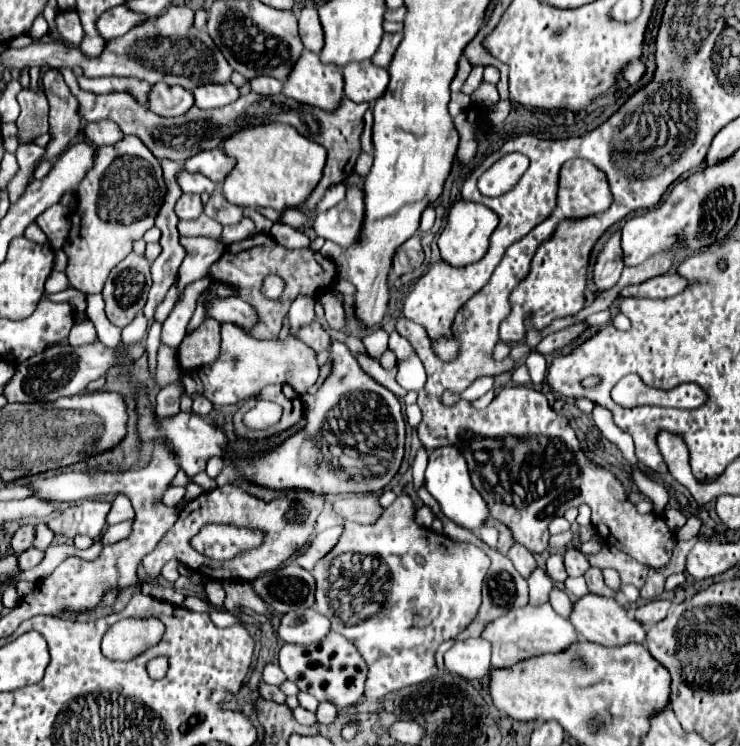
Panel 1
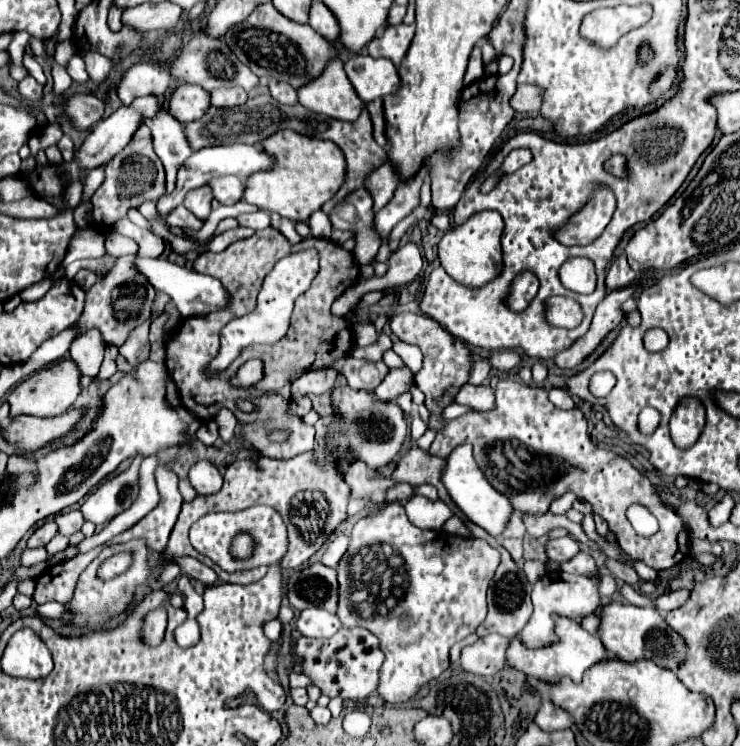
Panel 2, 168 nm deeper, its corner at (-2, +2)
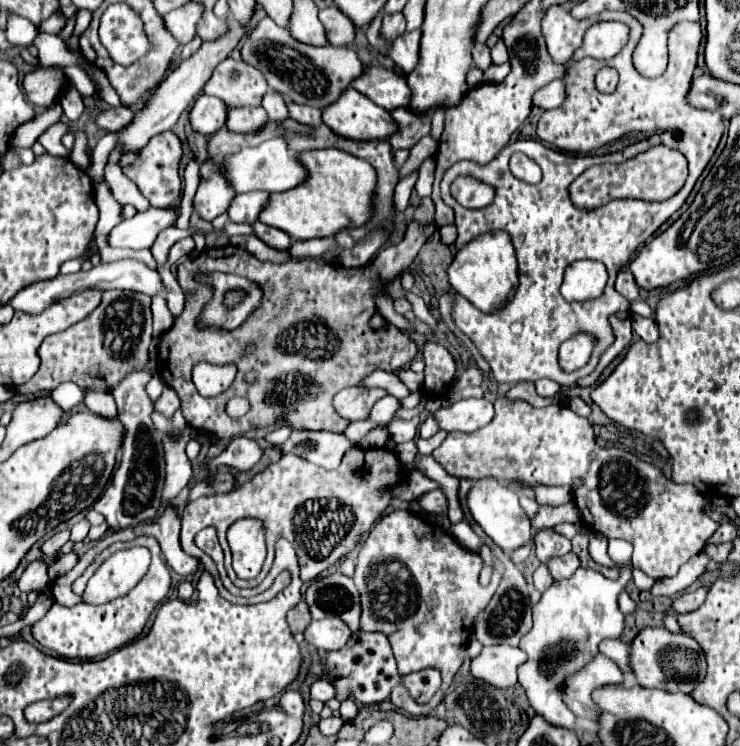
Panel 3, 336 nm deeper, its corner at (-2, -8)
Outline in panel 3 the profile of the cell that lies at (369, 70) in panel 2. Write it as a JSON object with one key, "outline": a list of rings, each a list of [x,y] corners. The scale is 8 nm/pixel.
{"outline":[[[370,67],[352,81],[352,87],[386,111],[406,107],[410,103],[410,87],[404,77],[392,69]]]}

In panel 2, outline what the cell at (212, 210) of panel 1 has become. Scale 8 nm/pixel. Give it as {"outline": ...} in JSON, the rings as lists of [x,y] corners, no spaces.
{"outline":[[[256,211],[256,213],[246,213],[238,217],[238,223],[242,227],[252,227],[252,229],[266,229],[270,227],[270,213],[266,211]]]}

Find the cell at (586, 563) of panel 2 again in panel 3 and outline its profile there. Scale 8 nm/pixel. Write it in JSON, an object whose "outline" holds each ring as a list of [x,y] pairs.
{"outline":[[[568,553],[568,555],[564,555],[564,557],[552,559],[552,561],[548,563],[548,569],[550,569],[550,573],[552,573],[552,577],[554,577],[556,581],[572,577],[578,567],[580,567],[580,559],[578,559],[574,553]]]}

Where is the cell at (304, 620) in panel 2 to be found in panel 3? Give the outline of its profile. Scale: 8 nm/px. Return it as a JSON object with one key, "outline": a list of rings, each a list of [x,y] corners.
{"outline":[[[320,619],[312,621],[304,631],[304,639],[320,651],[338,651],[346,645],[352,631],[340,619]]]}

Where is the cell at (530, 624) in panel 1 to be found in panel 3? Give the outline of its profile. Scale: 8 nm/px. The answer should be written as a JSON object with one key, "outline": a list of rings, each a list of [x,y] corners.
{"outline":[[[596,653],[592,661],[588,661],[584,667],[564,679],[564,703],[574,715],[584,719],[596,719],[596,707],[590,695],[596,687],[608,683],[624,683],[624,675],[612,659]]]}

